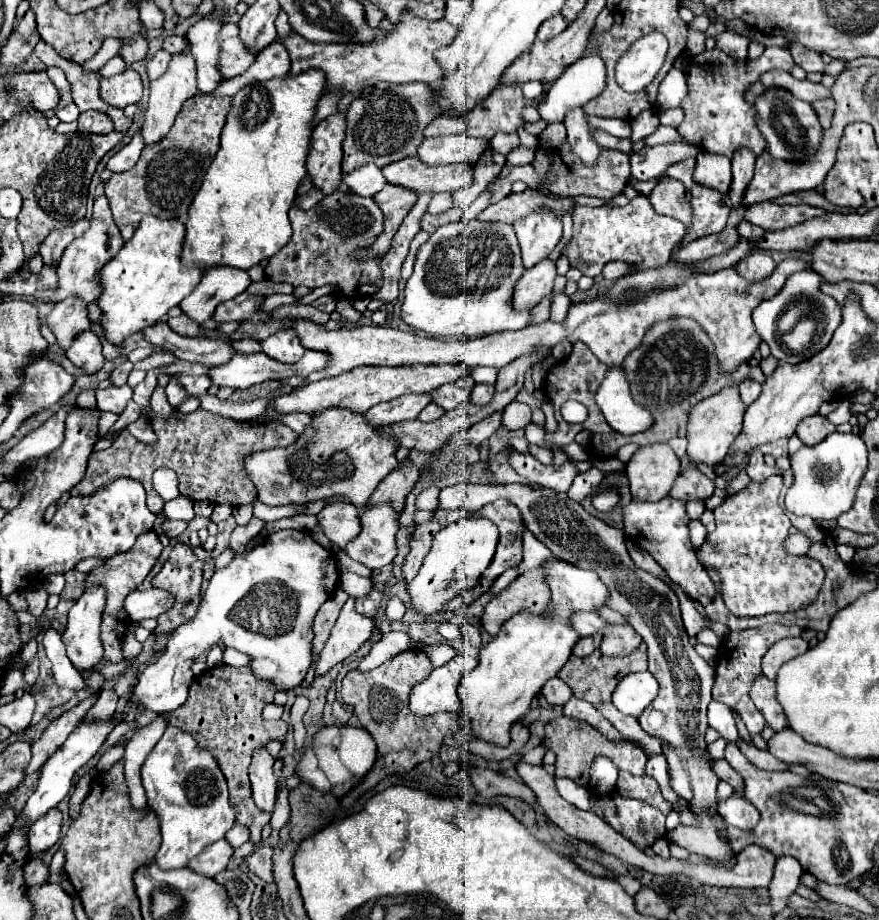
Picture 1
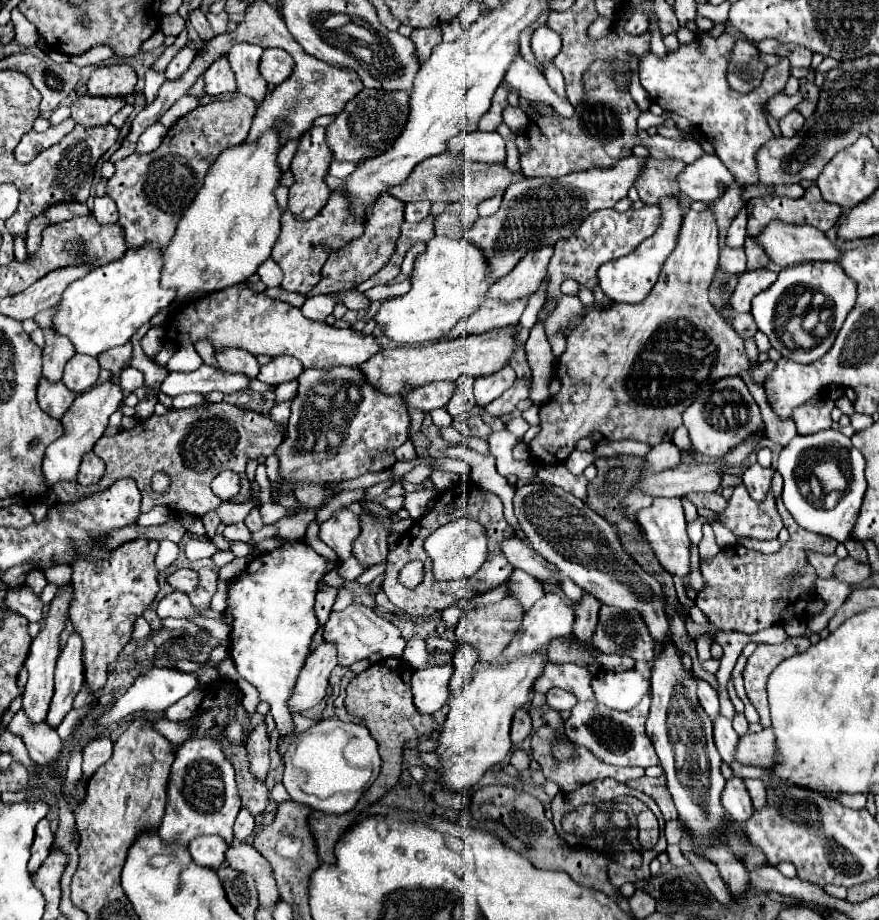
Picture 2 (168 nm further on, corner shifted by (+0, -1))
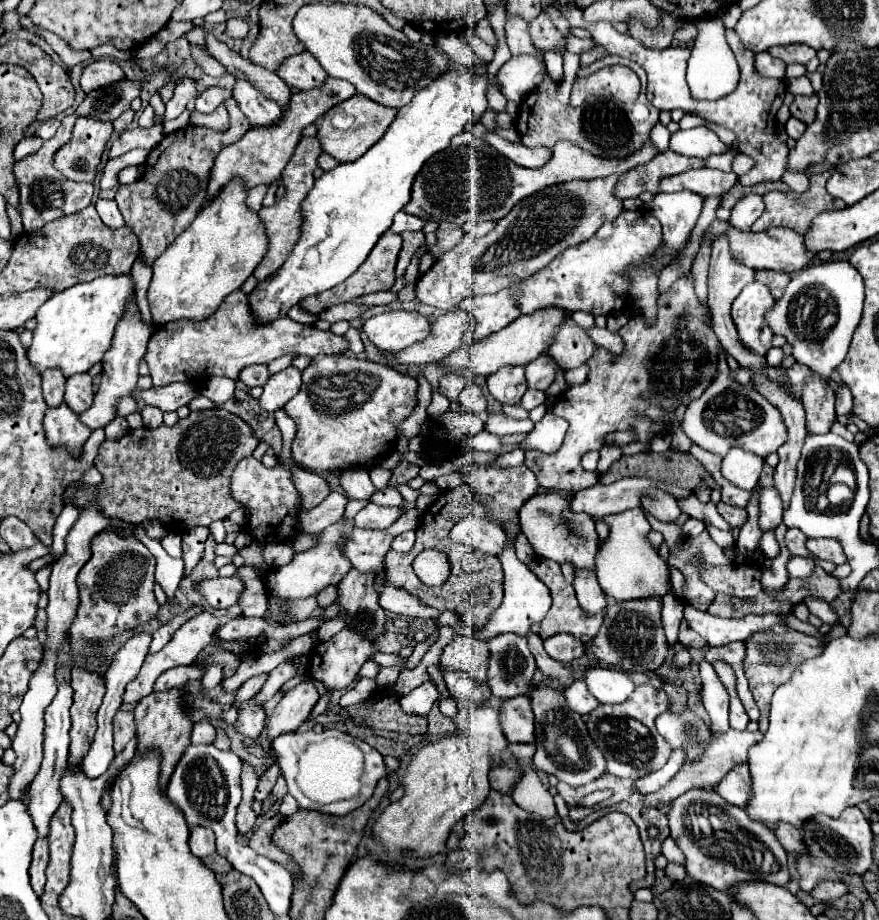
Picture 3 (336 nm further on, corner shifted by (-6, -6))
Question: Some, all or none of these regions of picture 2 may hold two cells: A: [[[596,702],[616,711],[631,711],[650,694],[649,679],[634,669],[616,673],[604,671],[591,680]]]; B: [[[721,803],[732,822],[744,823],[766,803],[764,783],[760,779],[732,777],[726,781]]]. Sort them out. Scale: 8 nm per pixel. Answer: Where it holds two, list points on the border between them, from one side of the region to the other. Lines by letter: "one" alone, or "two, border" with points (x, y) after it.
A: one
B: two, border (743, 779), (743, 784), (755, 810)

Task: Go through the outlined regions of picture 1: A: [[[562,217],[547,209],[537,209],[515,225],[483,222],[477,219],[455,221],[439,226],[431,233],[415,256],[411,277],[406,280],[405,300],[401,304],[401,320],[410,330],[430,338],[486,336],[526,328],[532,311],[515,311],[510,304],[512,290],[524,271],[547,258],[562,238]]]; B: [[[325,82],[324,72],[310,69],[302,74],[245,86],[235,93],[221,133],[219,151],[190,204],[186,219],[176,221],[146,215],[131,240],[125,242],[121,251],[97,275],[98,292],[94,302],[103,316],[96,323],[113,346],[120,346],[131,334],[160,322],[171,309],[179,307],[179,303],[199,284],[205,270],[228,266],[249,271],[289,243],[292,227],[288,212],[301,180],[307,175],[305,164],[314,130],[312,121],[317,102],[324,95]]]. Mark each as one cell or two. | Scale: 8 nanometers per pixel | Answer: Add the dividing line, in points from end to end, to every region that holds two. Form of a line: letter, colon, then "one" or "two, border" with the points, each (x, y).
A: two, border (513, 225), (512, 228), (519, 248), (519, 257), (524, 270)
B: two, border (183, 220), (185, 229), (179, 260), (188, 268), (195, 267), (203, 271)

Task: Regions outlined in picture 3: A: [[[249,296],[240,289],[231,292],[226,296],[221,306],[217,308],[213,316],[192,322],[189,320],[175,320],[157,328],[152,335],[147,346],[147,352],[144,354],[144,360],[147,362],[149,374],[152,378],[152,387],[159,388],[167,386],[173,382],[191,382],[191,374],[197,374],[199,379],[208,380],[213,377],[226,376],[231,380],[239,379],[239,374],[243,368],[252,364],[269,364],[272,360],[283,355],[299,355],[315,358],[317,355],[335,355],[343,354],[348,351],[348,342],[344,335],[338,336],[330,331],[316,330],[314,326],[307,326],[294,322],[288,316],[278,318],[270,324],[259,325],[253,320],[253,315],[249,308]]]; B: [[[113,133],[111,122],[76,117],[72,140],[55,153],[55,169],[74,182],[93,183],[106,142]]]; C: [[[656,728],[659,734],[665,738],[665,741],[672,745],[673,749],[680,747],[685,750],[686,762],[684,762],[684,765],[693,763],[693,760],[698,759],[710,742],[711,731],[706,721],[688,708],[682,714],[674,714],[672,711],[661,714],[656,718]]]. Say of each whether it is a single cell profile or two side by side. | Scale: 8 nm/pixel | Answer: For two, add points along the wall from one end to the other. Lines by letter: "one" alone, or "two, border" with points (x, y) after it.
A: one
B: one
C: one

